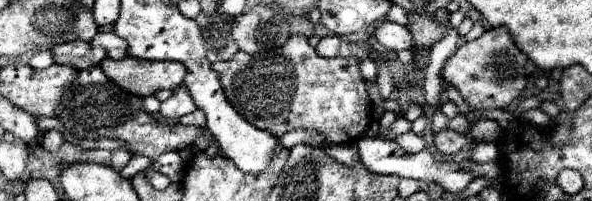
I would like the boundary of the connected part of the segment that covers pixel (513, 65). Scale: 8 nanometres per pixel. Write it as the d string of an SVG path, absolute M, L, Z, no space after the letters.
M507 27L487 29L479 39L463 43L457 53L445 63L443 79L445 83L453 85L461 97L471 105L473 113L467 115L469 125L481 119L481 113L487 109L505 109L515 99L521 97L523 89L527 87L527 65L529 57L515 45Z

